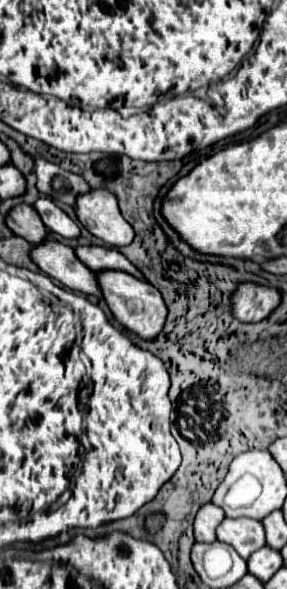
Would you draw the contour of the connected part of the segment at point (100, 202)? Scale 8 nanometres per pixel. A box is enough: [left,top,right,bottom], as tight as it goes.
[75,189,133,247]

